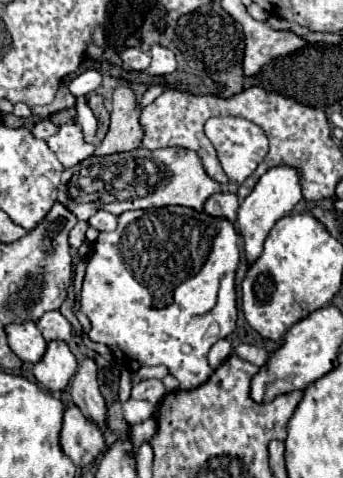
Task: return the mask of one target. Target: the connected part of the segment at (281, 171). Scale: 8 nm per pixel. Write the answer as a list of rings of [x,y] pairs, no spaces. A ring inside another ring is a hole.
[[[277,165],[261,175],[255,189],[251,191],[251,195],[247,195],[243,199],[243,203],[239,205],[239,211],[237,211],[237,227],[239,227],[241,237],[245,239],[245,257],[249,263],[253,263],[261,255],[263,243],[265,243],[271,227],[283,215],[287,215],[301,199],[303,199],[303,187],[301,187],[301,171],[297,167]]]

